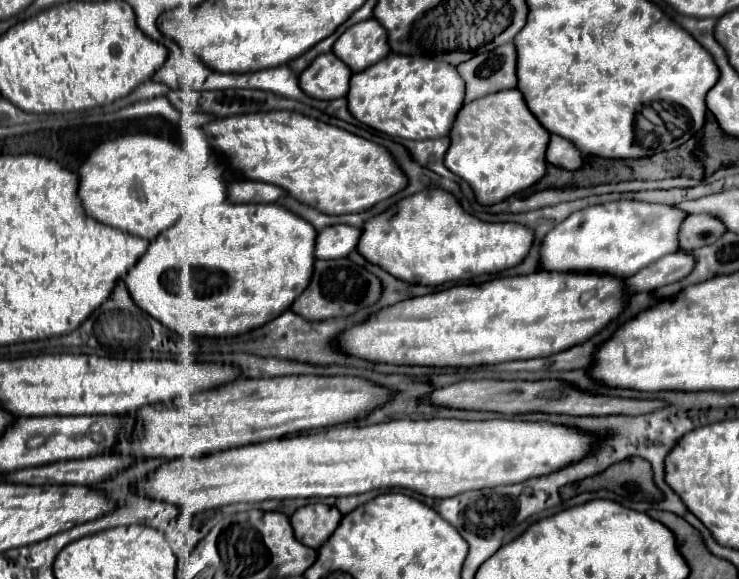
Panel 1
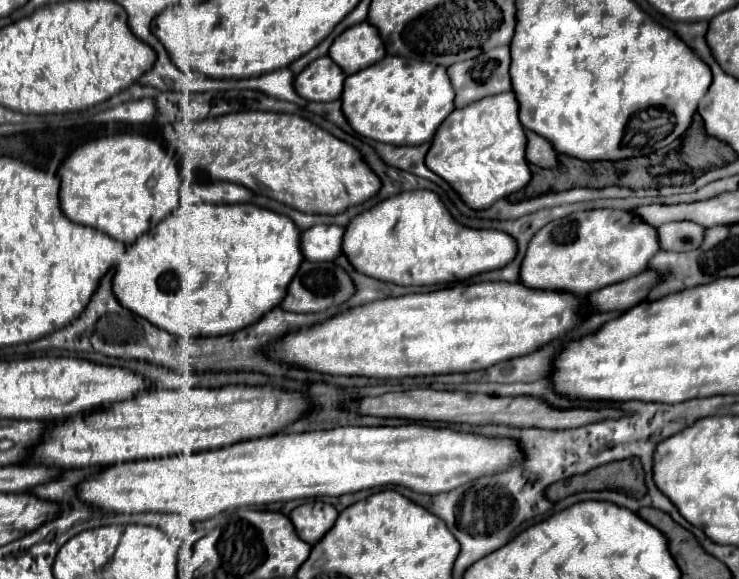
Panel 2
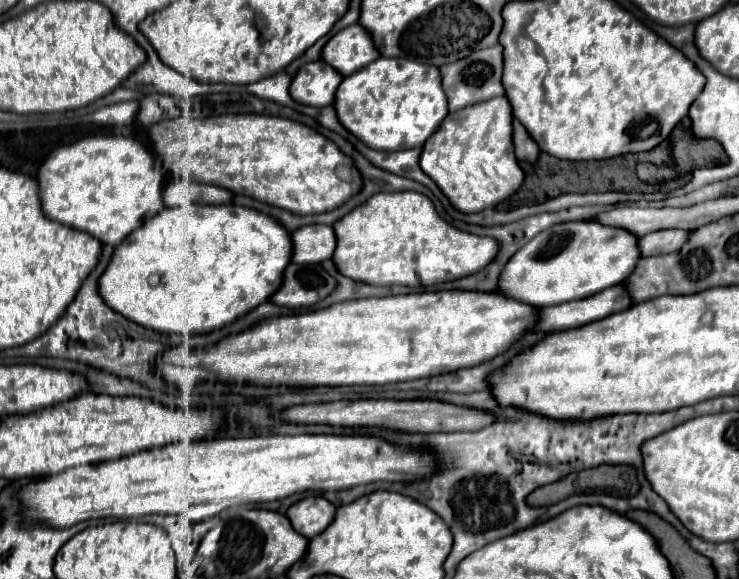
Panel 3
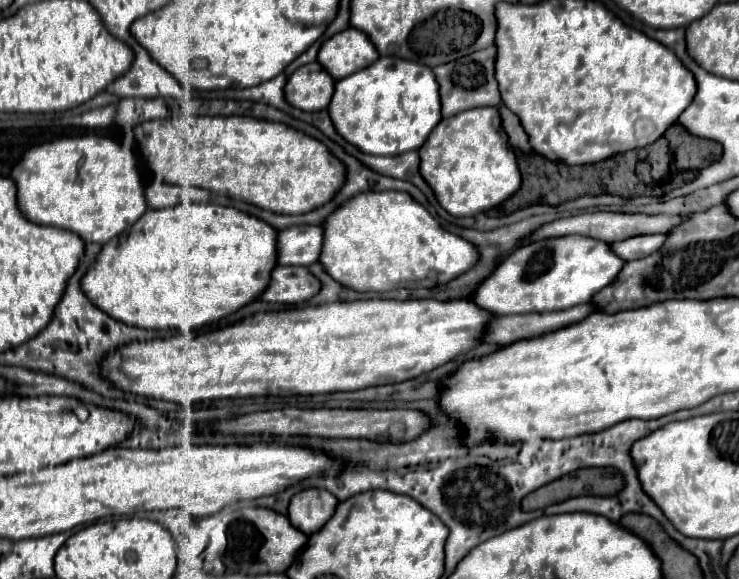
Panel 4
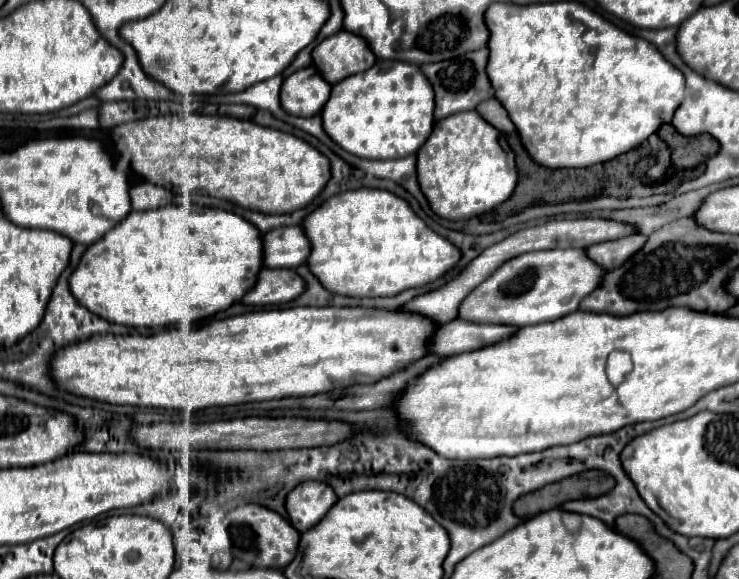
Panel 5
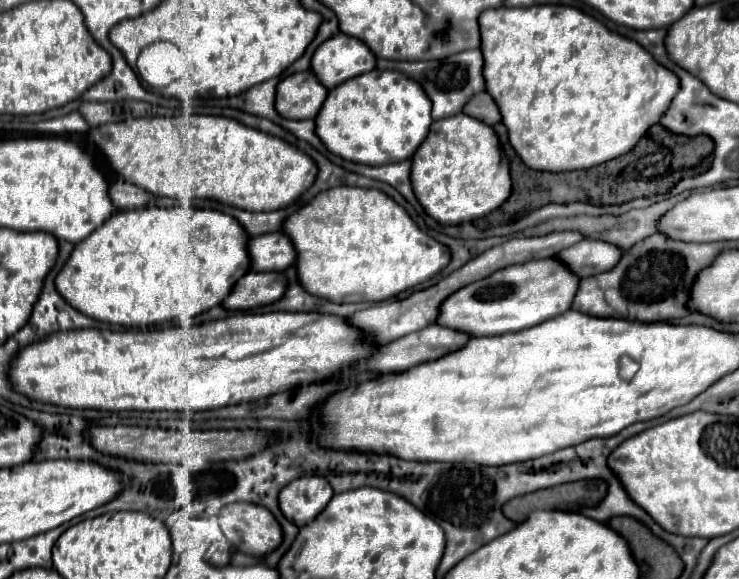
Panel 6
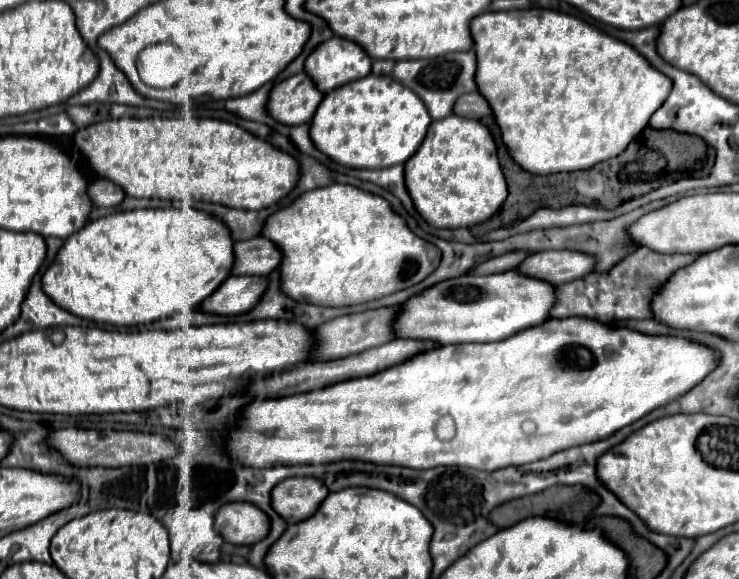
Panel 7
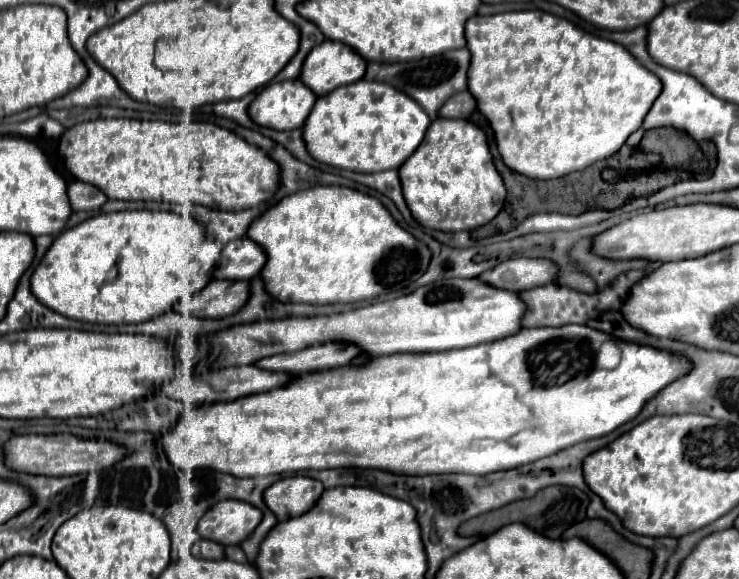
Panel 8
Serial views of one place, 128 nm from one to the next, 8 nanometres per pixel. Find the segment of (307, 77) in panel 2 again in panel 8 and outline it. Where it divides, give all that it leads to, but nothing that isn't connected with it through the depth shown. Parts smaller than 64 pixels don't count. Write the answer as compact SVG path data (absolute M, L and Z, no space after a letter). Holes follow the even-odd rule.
M284 80L266 86L250 104L248 114L258 126L272 130L302 128L316 94L300 80Z

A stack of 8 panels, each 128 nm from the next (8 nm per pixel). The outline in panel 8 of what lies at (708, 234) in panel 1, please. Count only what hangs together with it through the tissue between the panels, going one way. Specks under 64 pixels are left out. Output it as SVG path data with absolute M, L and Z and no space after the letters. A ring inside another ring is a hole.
M512 258L482 272L480 280L494 284L496 288L508 288L510 292L522 292L528 288L554 282L556 266L542 258Z

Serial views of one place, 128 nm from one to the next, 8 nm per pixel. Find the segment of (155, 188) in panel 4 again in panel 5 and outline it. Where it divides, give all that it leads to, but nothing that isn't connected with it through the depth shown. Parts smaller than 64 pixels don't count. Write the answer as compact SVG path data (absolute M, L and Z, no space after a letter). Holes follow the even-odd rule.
M144 182L144 184L136 184L128 190L130 194L130 204L134 210L152 210L162 208L166 204L172 202L172 194L166 192L164 188Z

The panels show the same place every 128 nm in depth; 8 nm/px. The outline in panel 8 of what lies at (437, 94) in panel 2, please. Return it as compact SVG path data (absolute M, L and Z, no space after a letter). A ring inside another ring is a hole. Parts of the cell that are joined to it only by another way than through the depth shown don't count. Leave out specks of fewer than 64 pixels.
M358 80L354 84L336 88L328 96L320 96L302 132L310 156L322 164L352 172L384 172L388 168L400 168L404 164L404 160L420 146L428 126L430 126L428 114L410 96L404 96L404 92L384 82Z

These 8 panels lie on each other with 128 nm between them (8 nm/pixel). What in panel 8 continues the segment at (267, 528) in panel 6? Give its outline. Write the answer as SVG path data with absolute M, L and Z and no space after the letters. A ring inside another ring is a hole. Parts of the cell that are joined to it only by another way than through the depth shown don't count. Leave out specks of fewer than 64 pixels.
M222 500L212 506L198 524L202 538L220 544L240 544L260 524L262 512L242 500Z

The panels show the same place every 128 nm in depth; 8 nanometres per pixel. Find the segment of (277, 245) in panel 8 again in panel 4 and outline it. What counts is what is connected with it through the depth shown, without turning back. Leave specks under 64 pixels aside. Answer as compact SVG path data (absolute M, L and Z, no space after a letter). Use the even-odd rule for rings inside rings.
M362 192L336 208L324 222L324 252L320 264L342 286L356 292L388 292L398 288L430 288L446 284L476 264L476 248L464 238L454 236L440 228L440 224L406 192Z

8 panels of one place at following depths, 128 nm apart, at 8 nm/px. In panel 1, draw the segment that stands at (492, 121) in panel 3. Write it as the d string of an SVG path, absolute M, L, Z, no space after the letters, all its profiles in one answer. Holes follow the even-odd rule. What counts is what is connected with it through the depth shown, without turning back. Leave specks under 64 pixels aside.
M502 90L464 104L448 138L450 146L444 164L452 168L452 174L470 184L476 202L482 206L498 204L544 176L544 150L550 134L536 122L518 90Z

